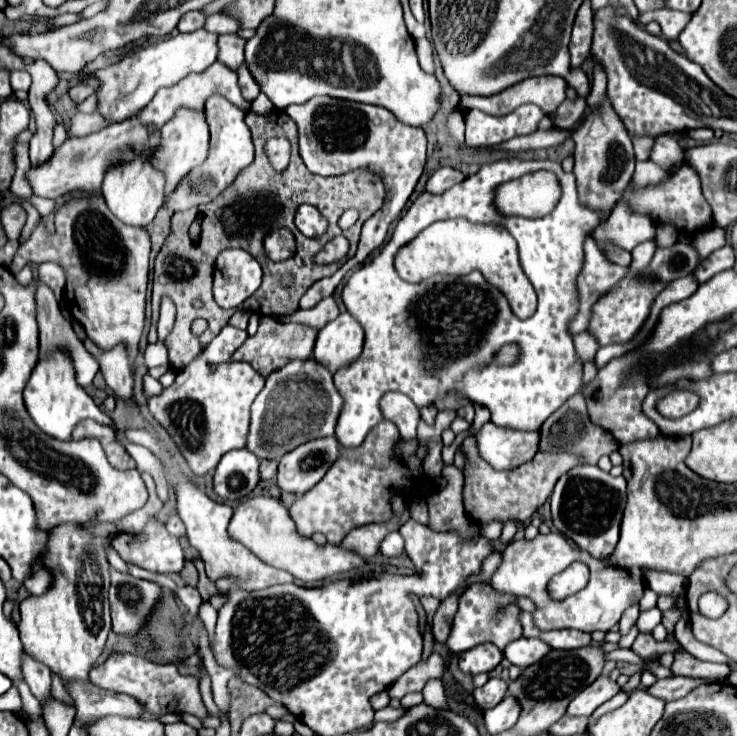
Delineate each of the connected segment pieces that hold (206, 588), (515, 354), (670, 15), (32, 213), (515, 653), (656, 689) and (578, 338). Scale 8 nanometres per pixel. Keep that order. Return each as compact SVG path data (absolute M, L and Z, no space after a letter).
M194 556L194 566L198 568L198 584L196 584L196 588L198 588L200 596L202 598L212 598L212 596L224 596L226 598L226 592L220 592L216 588L216 582L208 580L208 576L204 574L204 564L202 564L200 556Z
M506 344L496 354L496 362L502 366L512 366L518 362L518 358L520 358L520 348L516 344Z
M660 8L655 11L641 13L638 23L645 26L651 21L657 21L660 24L662 35L668 40L676 40L690 16L692 14L688 14L688 12Z
M24 202L22 206L26 208L27 220L19 238L20 243L23 243L27 240L40 219L40 214L38 211L35 208L32 208L28 202Z
M518 638L514 642L510 642L504 648L504 656L516 664L516 666L532 666L536 664L536 660L542 660L552 648L548 648L548 644L544 644L542 640L536 638Z
M672 676L672 678L666 678L666 680L658 680L654 686L648 688L650 694L670 702L670 700L676 700L676 698L682 698L686 696L688 692L692 692L696 686L700 684L706 684L710 682L708 678L688 678L688 676Z
M580 332L580 334L576 334L576 336L574 336L574 346L576 346L576 352L578 352L578 356L582 358L582 362L586 362L586 360L590 360L592 356L596 356L596 352L598 352L598 348L600 348L596 336L590 334L590 332Z

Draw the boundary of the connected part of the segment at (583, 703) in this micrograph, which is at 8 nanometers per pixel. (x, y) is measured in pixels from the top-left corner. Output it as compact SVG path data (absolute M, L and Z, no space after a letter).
M600 676L598 680L594 680L588 688L584 688L568 706L570 716L590 716L600 704L604 704L606 700L610 700L614 694L618 694L620 688L614 680L610 680L608 676Z

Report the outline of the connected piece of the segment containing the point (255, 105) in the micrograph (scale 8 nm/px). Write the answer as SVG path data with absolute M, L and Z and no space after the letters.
M260 94L260 96L252 102L252 106L250 106L250 112L252 112L252 114L262 114L262 116L268 116L270 110L274 110L274 104L272 104L264 94Z

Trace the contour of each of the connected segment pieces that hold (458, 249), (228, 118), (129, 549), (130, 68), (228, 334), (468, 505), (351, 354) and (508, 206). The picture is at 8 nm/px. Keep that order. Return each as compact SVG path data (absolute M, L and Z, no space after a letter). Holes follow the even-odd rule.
M464 218L440 220L424 228L396 254L396 272L408 282L420 282L436 274L466 276L472 270L480 270L486 282L506 296L514 316L528 318L536 312L536 292L518 262L516 240L500 224L472 224Z
M212 96L206 102L206 120L210 126L210 150L204 164L188 172L188 176L180 182L180 188L172 192L172 200L168 200L168 210L184 212L188 208L212 202L224 188L232 184L232 180L240 174L242 168L252 164L254 160L254 146L250 138L250 130L244 122L244 112L236 108L222 96Z
M153 518L144 526L142 536L146 540L140 542L136 534L120 532L110 540L110 548L128 564L136 564L150 572L178 574L182 570L182 548L178 538L170 536L165 525L156 521Z
M204 28L188 34L166 36L160 38L156 44L142 48L138 54L126 56L114 66L96 70L96 76L102 80L102 88L98 90L98 112L114 122L120 122L132 116L134 112L142 110L160 88L172 86L192 72L204 72L218 58L216 38L218 34L208 32Z
M224 326L222 332L206 344L204 352L188 368L182 368L172 386L158 396L146 400L154 420L170 434L174 444L186 458L194 476L204 476L214 470L220 458L236 448L244 448L250 426L250 406L264 388L264 378L244 362L234 362L232 354L246 340L246 332ZM216 366L216 368L212 368Z
M468 436L464 440L464 490L462 490L462 500L464 500L464 510L470 516L470 520L478 524L488 524L488 522L528 522L530 516L548 500L552 494L552 488L556 480L572 470L578 464L584 464L580 456L568 456L568 452L556 452L556 454L536 454L532 460L520 464L520 468L500 472L494 470L486 460L482 460L476 444L476 436Z
M344 312L318 332L312 358L334 374L336 370L352 364L356 356L360 356L362 342L364 332L360 324L348 316L348 312Z
M534 172L496 188L496 208L504 216L540 218L552 212L560 198L560 184L552 172Z

